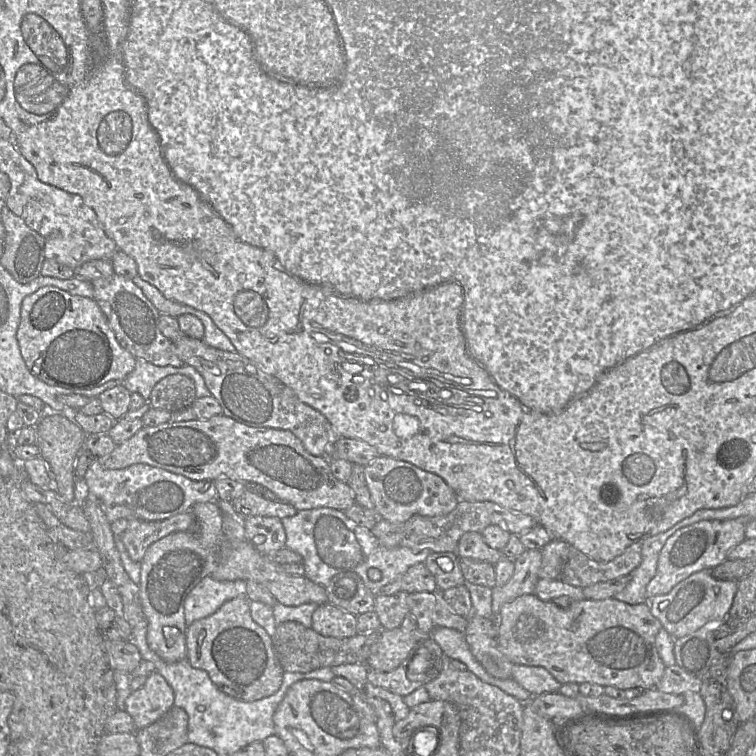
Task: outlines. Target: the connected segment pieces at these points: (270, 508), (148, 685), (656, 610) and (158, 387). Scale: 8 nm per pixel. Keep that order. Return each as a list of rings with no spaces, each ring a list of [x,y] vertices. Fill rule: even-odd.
[[[245,490],[232,504],[235,511],[245,520],[253,516],[271,516],[282,519],[298,512],[291,504],[282,500],[265,498],[251,490]]]
[[[155,671],[140,689],[127,697],[124,710],[132,717],[136,730],[140,730],[156,722],[173,706],[172,687]]]
[[[702,570],[691,574],[676,584],[665,594],[651,598],[649,602],[651,613],[656,617],[673,639],[689,635],[706,624],[719,624],[725,621],[737,592],[738,581],[718,580],[711,570]]]
[[[172,374],[154,386],[147,402],[155,409],[173,413],[191,406],[196,399],[195,394],[195,384],[191,378]]]

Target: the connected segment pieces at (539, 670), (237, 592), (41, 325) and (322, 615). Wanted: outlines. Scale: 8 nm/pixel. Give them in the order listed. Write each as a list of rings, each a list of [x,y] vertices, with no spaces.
[[[514,664],[511,678],[532,696],[559,692],[562,685],[548,670],[541,666]]]
[[[211,575],[204,577],[185,600],[187,626],[214,614],[225,602],[241,595],[246,595],[246,581],[218,581]]]
[[[54,286],[42,287],[23,299],[17,341],[22,358],[34,376],[74,395],[79,395],[74,390],[93,389],[113,380],[123,381],[135,368],[136,358],[119,344],[97,302]]]
[[[325,603],[313,612],[311,628],[323,636],[352,637],[358,634],[357,616],[331,603]]]

